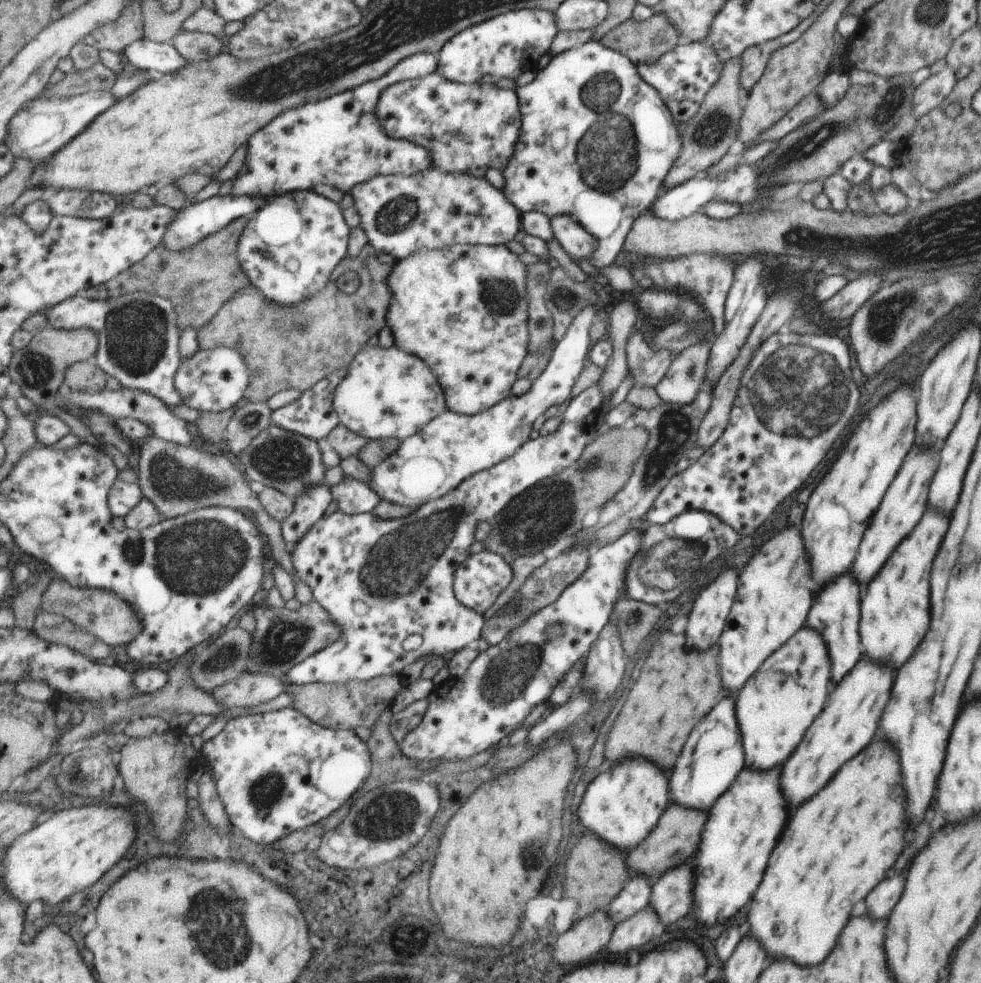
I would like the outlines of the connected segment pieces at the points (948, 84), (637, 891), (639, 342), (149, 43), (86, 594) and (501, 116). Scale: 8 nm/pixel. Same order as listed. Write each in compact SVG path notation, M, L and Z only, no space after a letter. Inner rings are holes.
M945 66L939 72L929 75L912 92L910 112L918 120L920 116L927 115L929 111L945 103L945 98L952 91L956 80L954 70Z
M633 875L621 887L616 898L605 908L605 913L612 918L614 925L649 904L651 884L651 880L645 875Z
M633 329L626 342L627 373L631 375L632 387L654 388L667 372L673 355L666 350L649 352L647 343L638 331Z
M147 38L131 43L124 54L137 69L145 69L155 75L177 72L189 63L172 43L158 43Z
M59 576L53 578L42 596L44 608L50 612L63 615L71 624L79 626L113 647L126 647L144 631L140 616L121 595L105 589L76 587Z
M438 71L423 79L401 81L381 95L377 114L388 135L407 139L429 149L434 166L444 171L459 171L483 177L487 166L502 171L512 157L519 130L519 103L514 90L501 90L494 84L465 84L450 81Z

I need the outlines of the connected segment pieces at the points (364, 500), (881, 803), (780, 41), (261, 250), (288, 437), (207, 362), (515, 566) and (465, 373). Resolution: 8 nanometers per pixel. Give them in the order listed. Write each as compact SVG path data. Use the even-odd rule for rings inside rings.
M352 477L343 478L336 486L331 487L334 498L338 500L339 510L347 514L373 512L379 504L381 497L373 487L359 482Z
M873 740L873 744L869 744L861 756L853 756L813 800L805 800L805 804L795 808L789 818L789 828L785 828L785 836L781 836L773 860L769 860L769 872L765 872L765 880L761 880L761 888L757 888L753 904L749 904L749 934L759 940L765 952L787 956L801 966L815 966L829 954L837 934L847 922L851 906L863 900L867 892L881 882L905 844L907 824L903 804L905 792L901 788L897 752L889 742Z
M814 9L807 18L801 20L801 22L799 22L795 28L789 30L789 32L785 32L785 34L773 38L773 40L747 47L740 54L741 86L744 89L750 89L765 70L766 62L772 52L795 41L805 30L807 30L807 28L809 28L809 26L811 26L811 24L813 24L813 21L817 18L819 13L820 12L817 9Z
M309 189L281 195L263 204L256 215L250 218L238 246L242 267L252 285L259 287L269 300L282 307L296 305L321 292L349 250L352 228L347 226L341 210L339 203Z
M275 424L260 432L237 460L249 480L257 481L262 487L280 490L293 500L306 491L304 488L325 483L323 480L327 468L322 461L322 453L317 441Z
M217 347L195 353L189 360L183 361L176 374L176 387L184 398L184 404L201 413L222 413L244 397L250 386L250 372L245 354L236 348Z
M541 550L528 555L519 555L512 558L508 562L512 570L512 579L501 591L499 598L495 600L495 604L493 604L487 612L483 612L483 618L490 618L501 609L501 606L507 604L510 598L513 598L515 594L517 594L519 587L525 582L525 579L545 561L546 559L541 553Z
M453 245L440 249L424 248L412 252L407 258L397 260L388 278L388 285L392 290L392 301L386 314L386 321L391 330L394 342L405 352L418 356L424 360L436 373L444 391L448 408L461 414L474 415L495 407L507 395L511 394L512 384L517 379L516 372L523 358L527 354L527 292L525 292L525 266L521 260L509 252L505 245Z

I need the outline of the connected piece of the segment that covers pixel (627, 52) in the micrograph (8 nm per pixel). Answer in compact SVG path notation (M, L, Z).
M655 12L651 18L633 22L631 19L617 25L615 28L608 30L605 34L601 35L599 41L605 48L613 49L615 52L624 54L632 62L636 63L652 63L660 58L664 52L670 48L677 46L681 42L681 38L673 28L665 16L659 12Z

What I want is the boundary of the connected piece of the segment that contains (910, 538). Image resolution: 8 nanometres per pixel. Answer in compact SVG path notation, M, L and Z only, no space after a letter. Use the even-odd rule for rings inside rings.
M925 508L917 526L897 544L877 578L867 584L859 604L859 638L865 656L901 666L921 642L929 626L929 570L945 530L947 518L935 508Z

